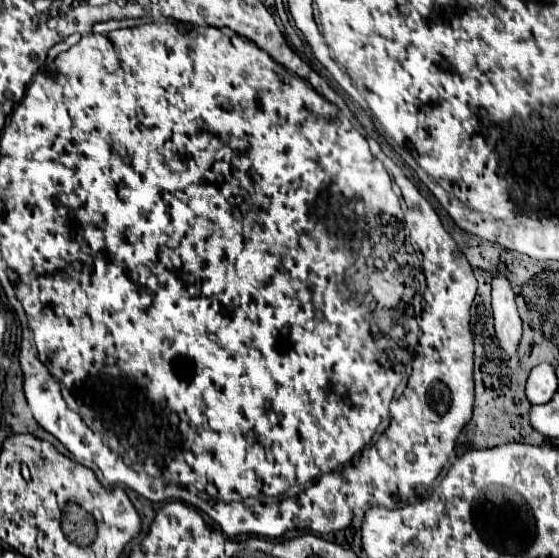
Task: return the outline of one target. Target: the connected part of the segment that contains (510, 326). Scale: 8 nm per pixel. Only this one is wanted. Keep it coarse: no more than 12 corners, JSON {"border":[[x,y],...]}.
{"border":[[504,277],[492,281],[492,311],[498,347],[518,353],[522,319]]}

